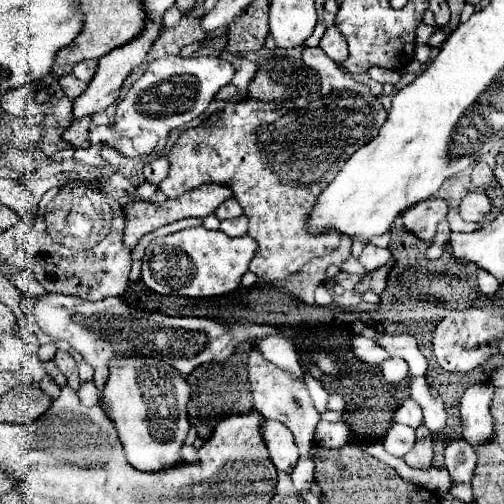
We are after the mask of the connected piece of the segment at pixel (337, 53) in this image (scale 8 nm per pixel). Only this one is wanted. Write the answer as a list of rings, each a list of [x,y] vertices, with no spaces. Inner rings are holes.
[[[328,27],[324,37],[320,39],[320,47],[326,51],[326,55],[336,61],[336,63],[342,63],[346,57],[348,57],[348,45],[346,45],[346,39],[344,35],[336,29],[336,27]]]

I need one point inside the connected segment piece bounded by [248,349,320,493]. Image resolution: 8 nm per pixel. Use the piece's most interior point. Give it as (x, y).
(278, 395)

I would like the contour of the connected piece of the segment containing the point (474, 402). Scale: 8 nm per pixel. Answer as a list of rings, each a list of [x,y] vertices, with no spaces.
[[[492,383],[470,385],[460,399],[462,435],[472,447],[484,445],[494,439],[494,421],[490,415],[490,401],[494,395]]]

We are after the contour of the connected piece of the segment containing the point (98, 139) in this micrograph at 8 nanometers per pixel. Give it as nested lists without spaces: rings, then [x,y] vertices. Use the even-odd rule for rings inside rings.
[[[162,57],[148,65],[144,75],[130,87],[126,97],[118,103],[114,125],[90,129],[94,145],[108,145],[124,157],[146,157],[166,147],[168,133],[190,123],[204,113],[212,97],[232,81],[234,67],[218,57]]]

